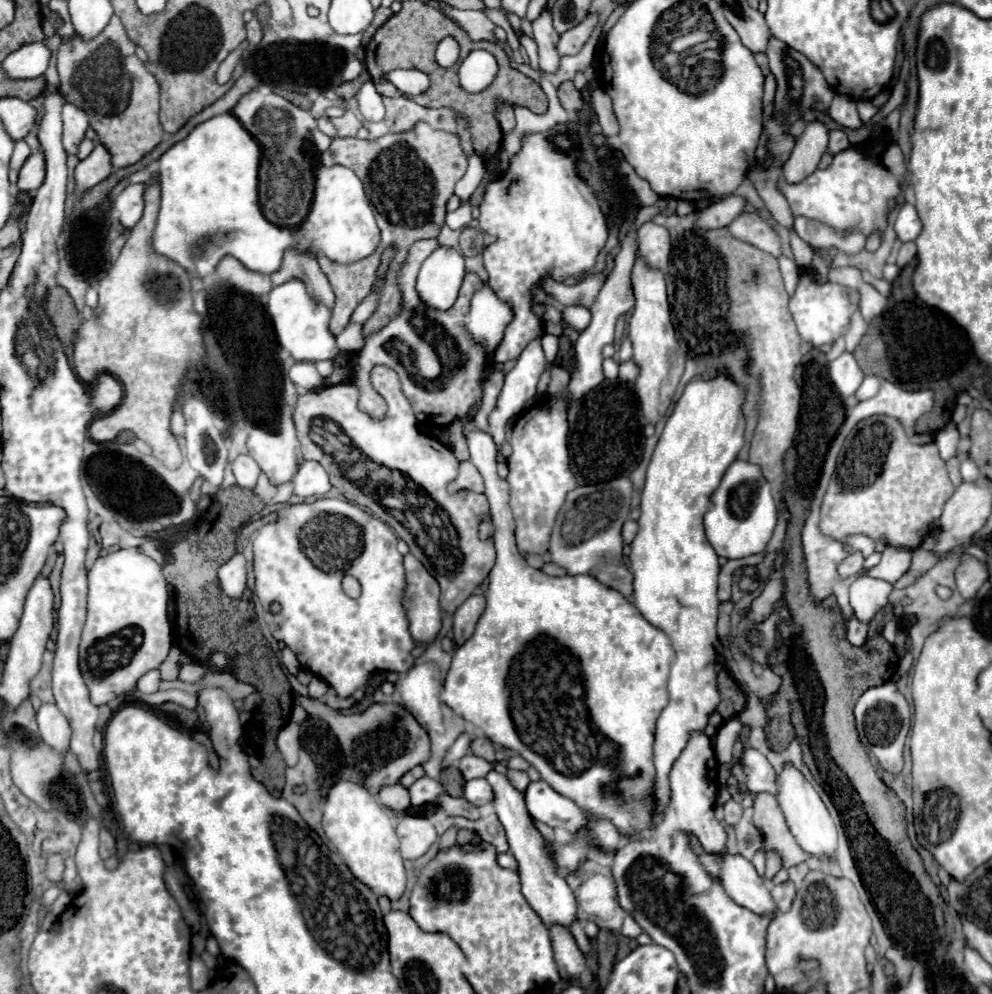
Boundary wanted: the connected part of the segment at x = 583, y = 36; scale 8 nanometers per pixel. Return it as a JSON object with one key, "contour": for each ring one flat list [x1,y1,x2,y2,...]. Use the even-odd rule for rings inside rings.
{"contour":[[588,15,580,25,560,35,560,41,556,45,558,55,576,55,582,49,582,45,588,41,588,37,592,35,594,25,596,25,596,15]]}

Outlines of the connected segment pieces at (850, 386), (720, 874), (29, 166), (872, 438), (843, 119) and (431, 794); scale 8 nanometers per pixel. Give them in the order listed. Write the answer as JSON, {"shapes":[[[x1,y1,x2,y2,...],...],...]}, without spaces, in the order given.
{"shapes":[[[842,353,838,359,830,361,826,369,828,369,828,377,840,397,854,395,864,379,864,373,858,367,852,353]],[[690,837,690,843,692,843,692,849,696,851,698,855,698,861,702,863,702,867,708,871,708,875,712,875,714,879,720,881,720,885,724,887,724,891,742,907,758,913,758,915,770,915,774,917,776,915,776,903,770,895,770,883,766,879,762,879,754,865,742,857,742,855,732,855,732,853,724,853,724,855,712,855,712,853,704,853,704,849,700,847,700,843,696,843,696,837]],[[36,151,22,165,16,187,18,191,30,193,30,191,36,191,42,183,44,183,44,153]],[[874,415,860,421,844,441,844,447,838,455,836,479,840,491,836,495,824,495,822,511,820,511,820,531,836,541,846,539,848,535,864,533,876,541,886,539,886,543,896,547,916,549,924,535,928,533,928,525,940,517,944,503,950,499,954,487,948,479,946,463,938,457,936,443,914,445,904,433,902,425,886,415]],[[834,95,830,105,830,117,848,129,858,129,862,125,856,111,856,103,848,95]],[[422,777,410,787,410,797,412,805,422,805,422,803,432,803,438,799,438,795,444,793,442,785,438,779,432,777]]]}

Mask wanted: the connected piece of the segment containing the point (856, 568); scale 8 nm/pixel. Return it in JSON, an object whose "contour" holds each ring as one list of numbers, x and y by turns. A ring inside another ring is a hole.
{"contour":[[852,553,850,557,846,557,846,561,840,565,838,571,842,577,850,577,850,575,856,575,862,571,862,563,864,563,862,553]]}

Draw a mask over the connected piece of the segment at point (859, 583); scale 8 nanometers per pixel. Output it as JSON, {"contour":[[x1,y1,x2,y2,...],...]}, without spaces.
{"contour":[[858,575,850,585,850,605,854,609,854,615,864,623,872,621,876,611,880,611,888,603,890,591,892,585,882,579]]}

